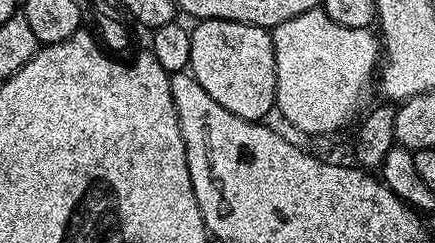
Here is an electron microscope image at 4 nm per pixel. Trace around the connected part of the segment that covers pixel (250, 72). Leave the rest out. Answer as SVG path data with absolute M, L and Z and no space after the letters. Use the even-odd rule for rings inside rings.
M200 20L190 29L191 63L189 71L195 81L213 98L213 102L221 102L229 114L237 114L242 120L256 122L266 121L267 115L275 108L275 91L277 90L277 74L275 73L275 55L271 33L266 28L258 28L252 24L242 24L232 20Z

